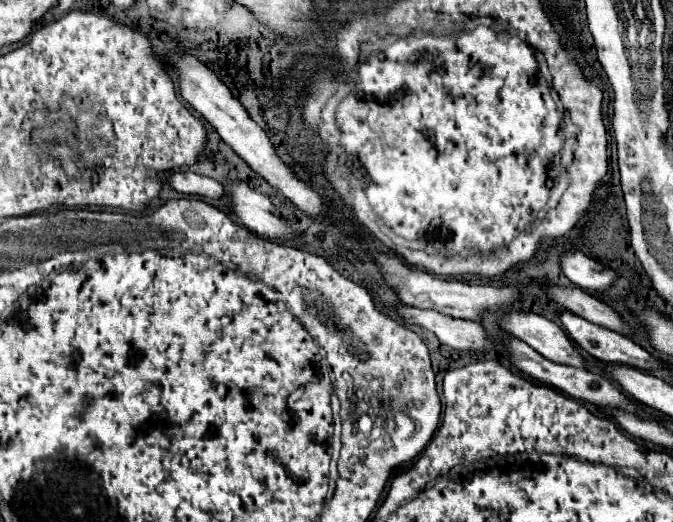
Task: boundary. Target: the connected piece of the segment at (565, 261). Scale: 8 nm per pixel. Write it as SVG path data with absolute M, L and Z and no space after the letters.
M580 251L564 253L560 259L560 265L562 265L564 275L574 285L578 285L586 291L606 291L606 289L614 287L616 273L610 267L586 257Z

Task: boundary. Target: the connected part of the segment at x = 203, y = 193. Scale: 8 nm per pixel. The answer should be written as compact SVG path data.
M172 173L168 179L168 185L184 195L200 195L200 197L210 197L210 199L216 199L224 193L218 181L196 175L196 173Z

